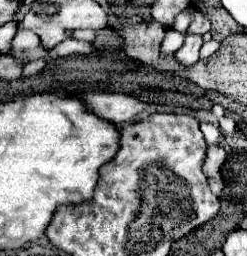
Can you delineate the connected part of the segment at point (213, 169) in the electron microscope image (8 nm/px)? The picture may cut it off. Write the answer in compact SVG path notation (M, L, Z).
M220 145L208 147L208 155L206 155L206 161L204 161L204 173L210 181L210 189L216 197L222 197L224 189L226 189L224 175L222 175L222 167L224 167L226 161L228 161L226 149L222 149Z

